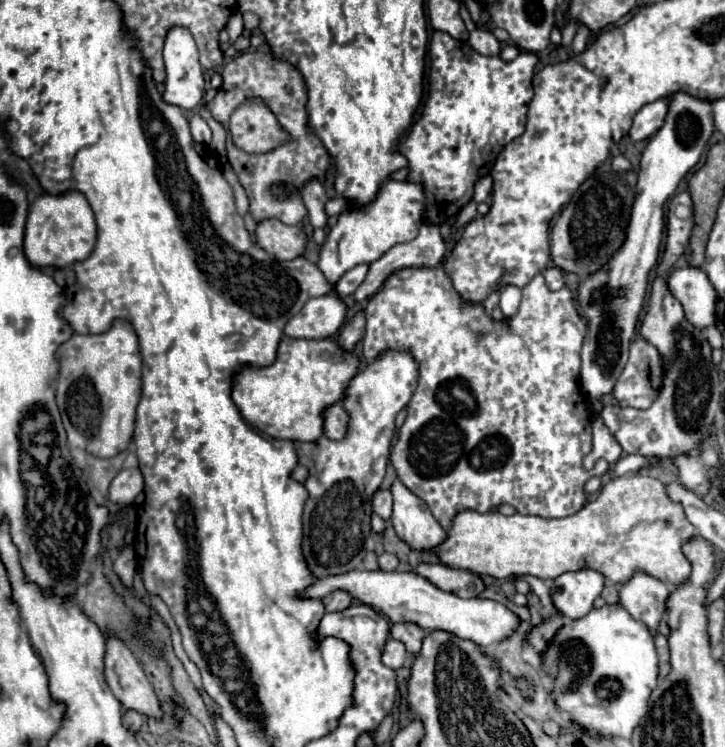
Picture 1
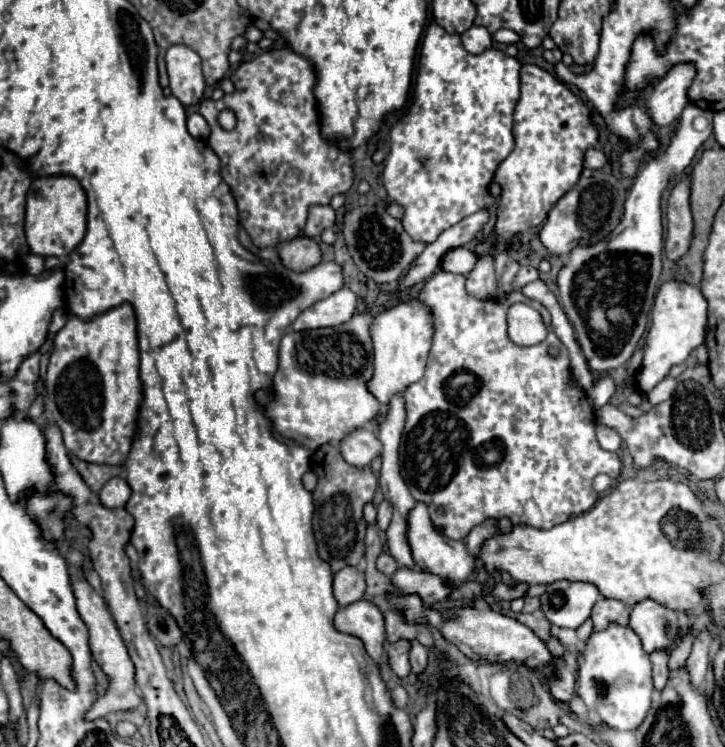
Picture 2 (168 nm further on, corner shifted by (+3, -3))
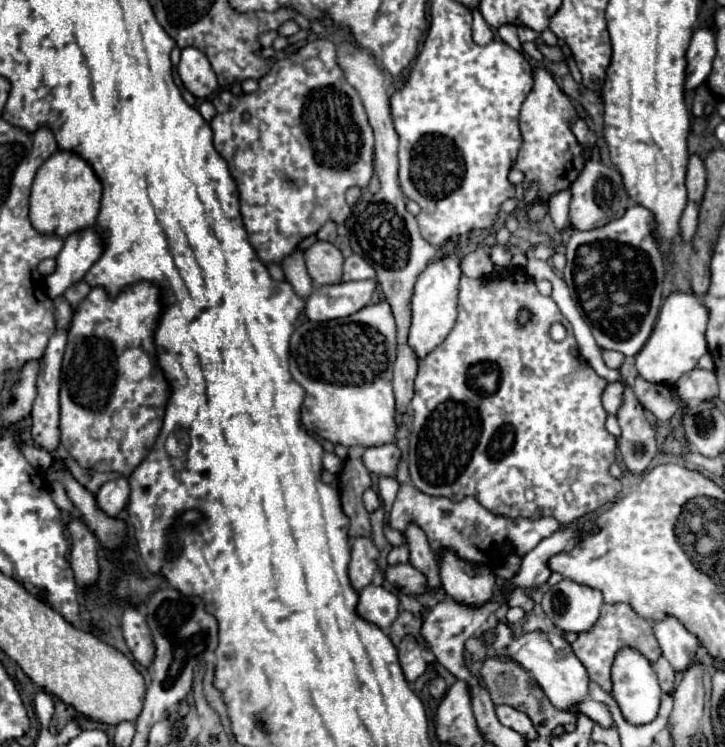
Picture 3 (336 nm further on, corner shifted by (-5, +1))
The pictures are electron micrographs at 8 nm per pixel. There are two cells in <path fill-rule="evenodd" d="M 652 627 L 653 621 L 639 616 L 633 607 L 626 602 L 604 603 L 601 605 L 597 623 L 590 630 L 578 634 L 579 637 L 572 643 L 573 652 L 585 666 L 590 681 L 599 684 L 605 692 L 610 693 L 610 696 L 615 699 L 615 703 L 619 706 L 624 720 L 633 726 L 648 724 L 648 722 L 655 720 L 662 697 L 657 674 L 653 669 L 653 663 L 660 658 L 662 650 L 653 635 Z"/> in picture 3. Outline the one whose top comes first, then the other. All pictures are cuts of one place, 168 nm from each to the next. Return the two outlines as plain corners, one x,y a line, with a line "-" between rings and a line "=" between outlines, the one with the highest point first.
626,602
604,603
601,605
597,623
590,630
578,634
579,637
572,643
573,652
585,666
590,681
599,684
605,692
611,693
610,669
617,651
620,651
621,648
624,646
637,648
637,651
641,652
642,656
645,656
645,659
651,663
657,662
662,655
661,647
653,635
652,627
653,621
639,616
=
624,646
617,651
610,669
610,680
612,684
610,696
615,699
627,723
640,726
655,720
662,697
661,687
653,663
645,659
637,648

